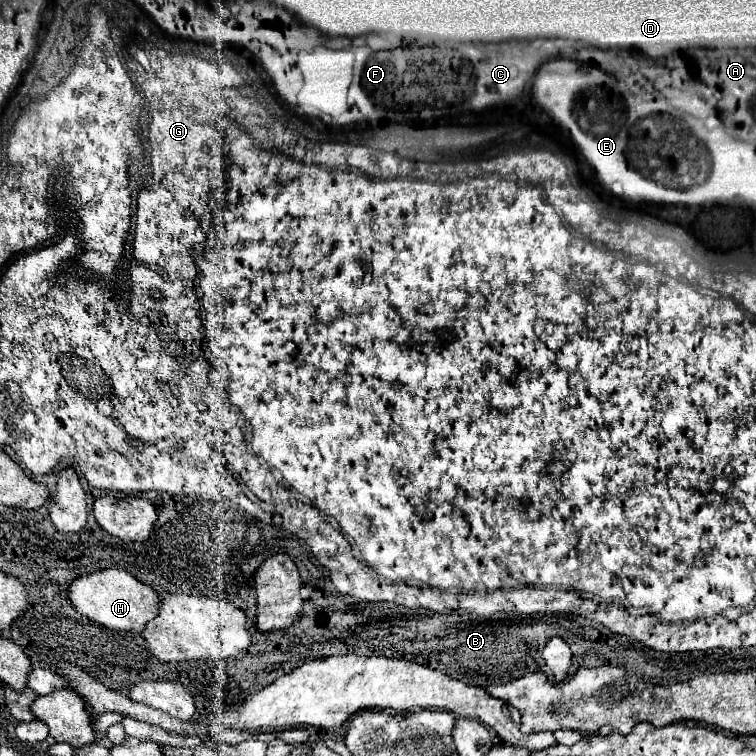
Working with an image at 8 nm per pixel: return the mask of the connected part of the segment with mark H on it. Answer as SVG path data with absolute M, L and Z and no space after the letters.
M109 568L77 578L69 588L69 598L73 606L89 620L109 630L125 630L125 632L143 632L145 624L157 615L160 601L157 592L151 586L141 584L127 570L121 568Z

